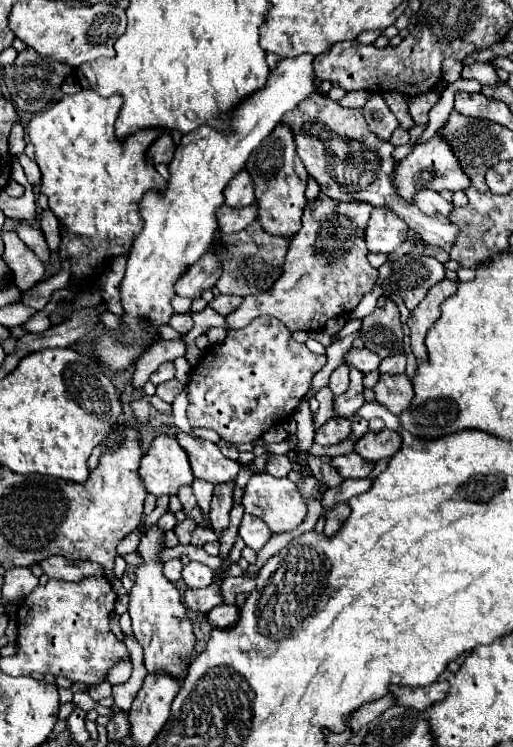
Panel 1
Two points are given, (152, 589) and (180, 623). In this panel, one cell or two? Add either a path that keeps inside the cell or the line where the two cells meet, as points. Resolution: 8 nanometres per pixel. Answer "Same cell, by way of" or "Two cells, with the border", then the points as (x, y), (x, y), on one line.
Same cell, by way of (175, 623)

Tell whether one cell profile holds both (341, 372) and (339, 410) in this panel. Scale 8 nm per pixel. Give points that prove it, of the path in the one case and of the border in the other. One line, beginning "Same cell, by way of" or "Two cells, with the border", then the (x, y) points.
Two cells, with the border (335, 397), (341, 396), (342, 394), (344, 394), (344, 392), (348, 391), (349, 373), (351, 367)

